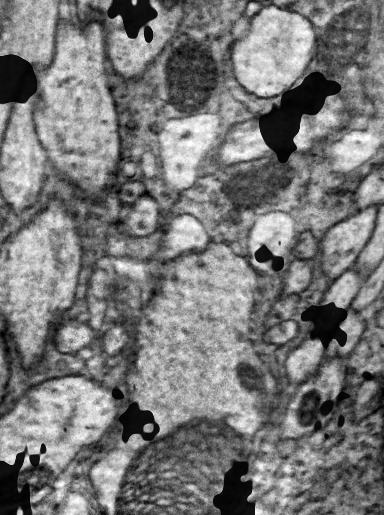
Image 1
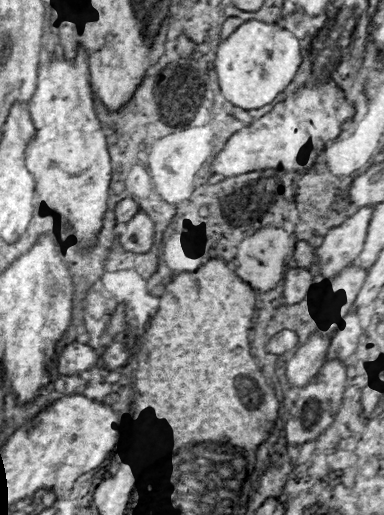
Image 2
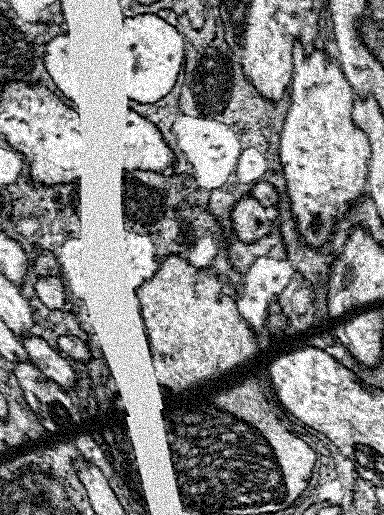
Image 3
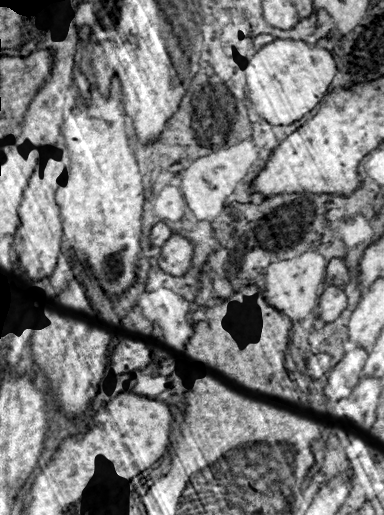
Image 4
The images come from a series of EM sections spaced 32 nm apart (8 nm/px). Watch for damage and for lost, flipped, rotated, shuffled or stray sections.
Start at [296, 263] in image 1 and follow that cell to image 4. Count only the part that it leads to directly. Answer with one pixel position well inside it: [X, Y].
[330, 305]

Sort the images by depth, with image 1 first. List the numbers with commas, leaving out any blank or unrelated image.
1, 2, 3, 4

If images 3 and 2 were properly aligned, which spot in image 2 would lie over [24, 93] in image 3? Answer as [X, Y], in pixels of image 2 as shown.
[324, 87]

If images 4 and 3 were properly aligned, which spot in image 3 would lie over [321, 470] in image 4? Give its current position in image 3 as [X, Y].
[92, 445]

